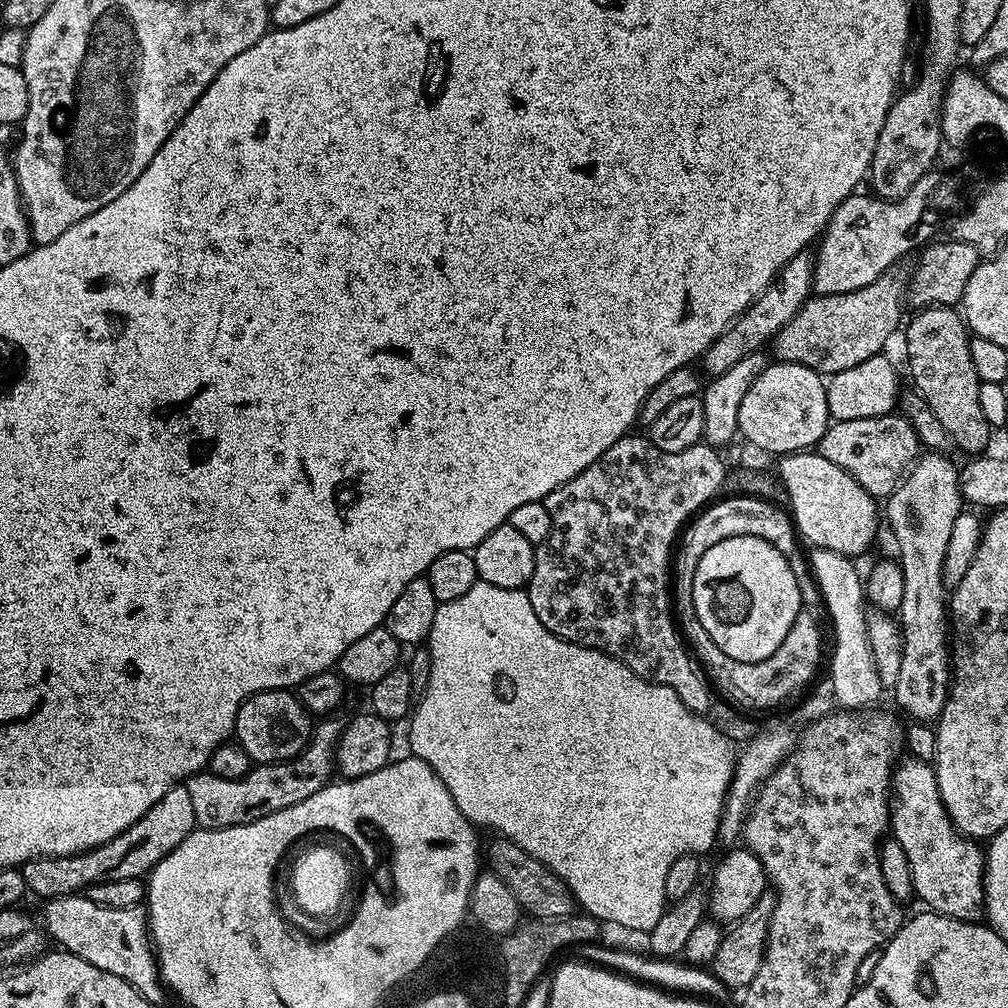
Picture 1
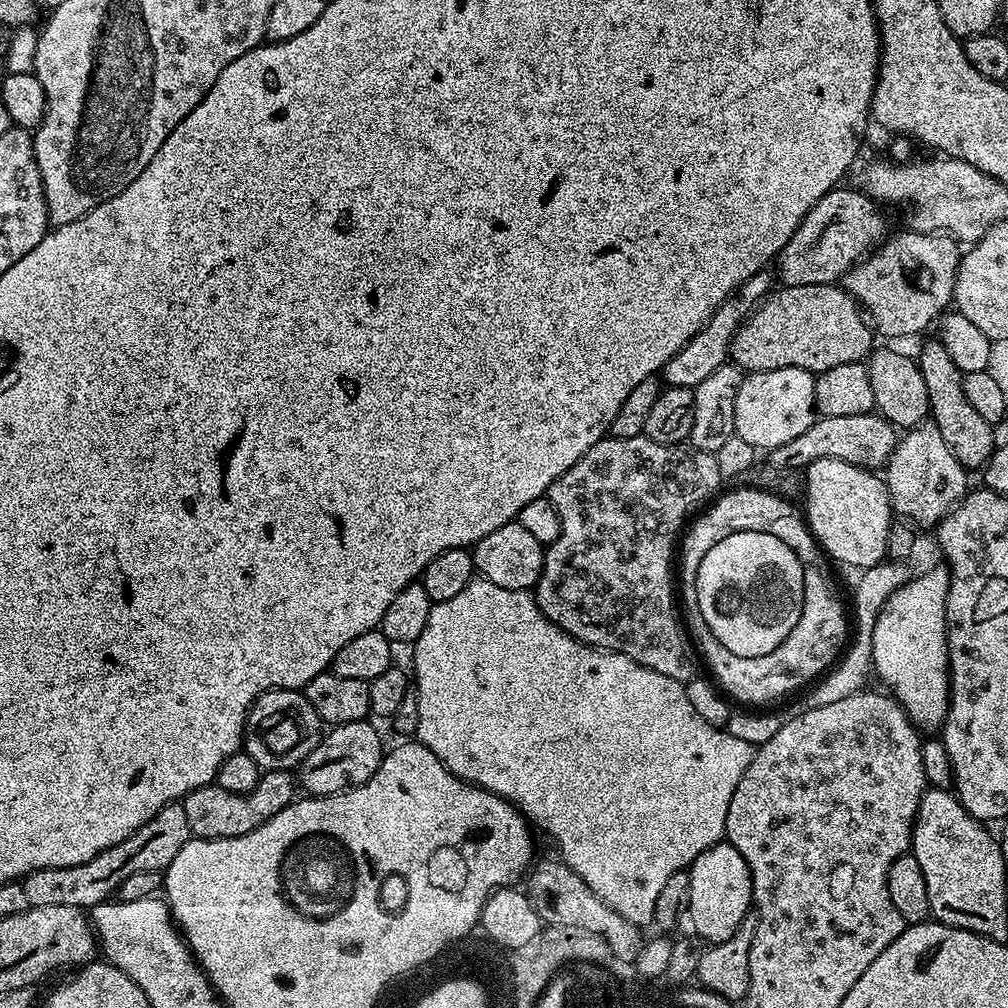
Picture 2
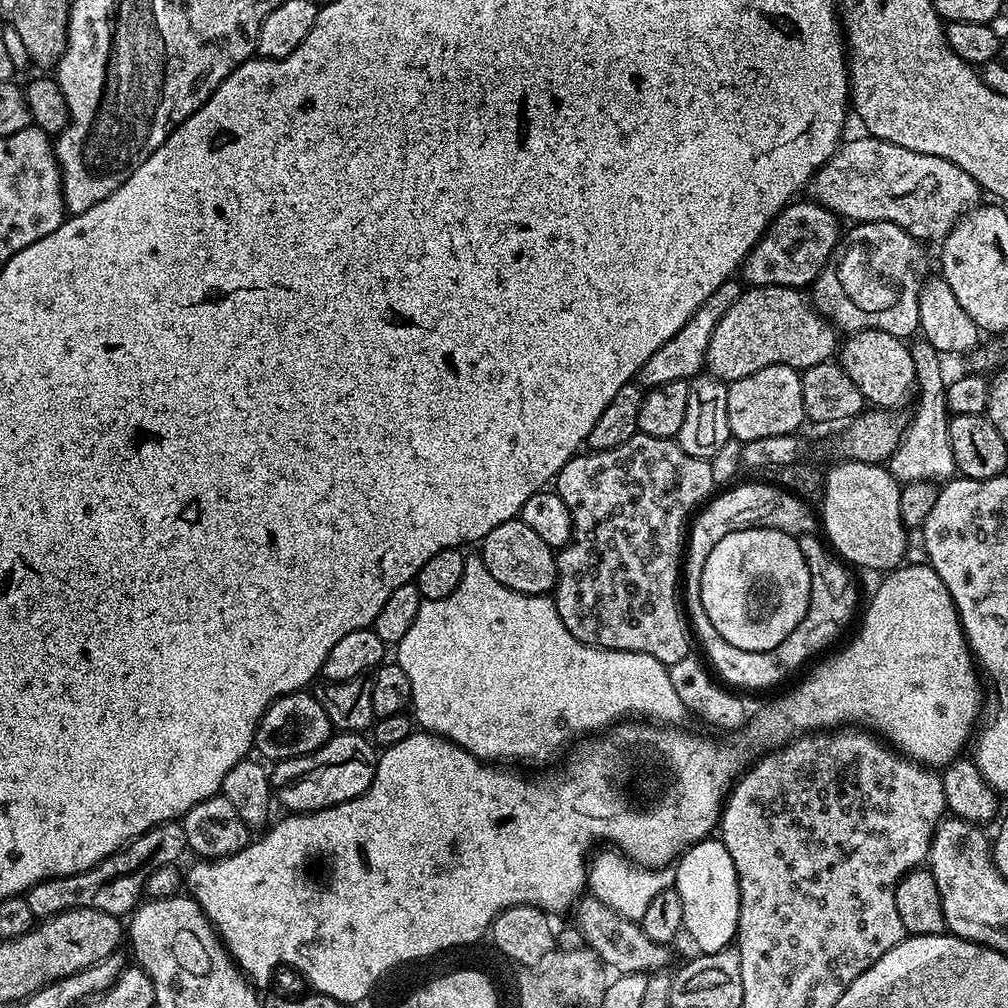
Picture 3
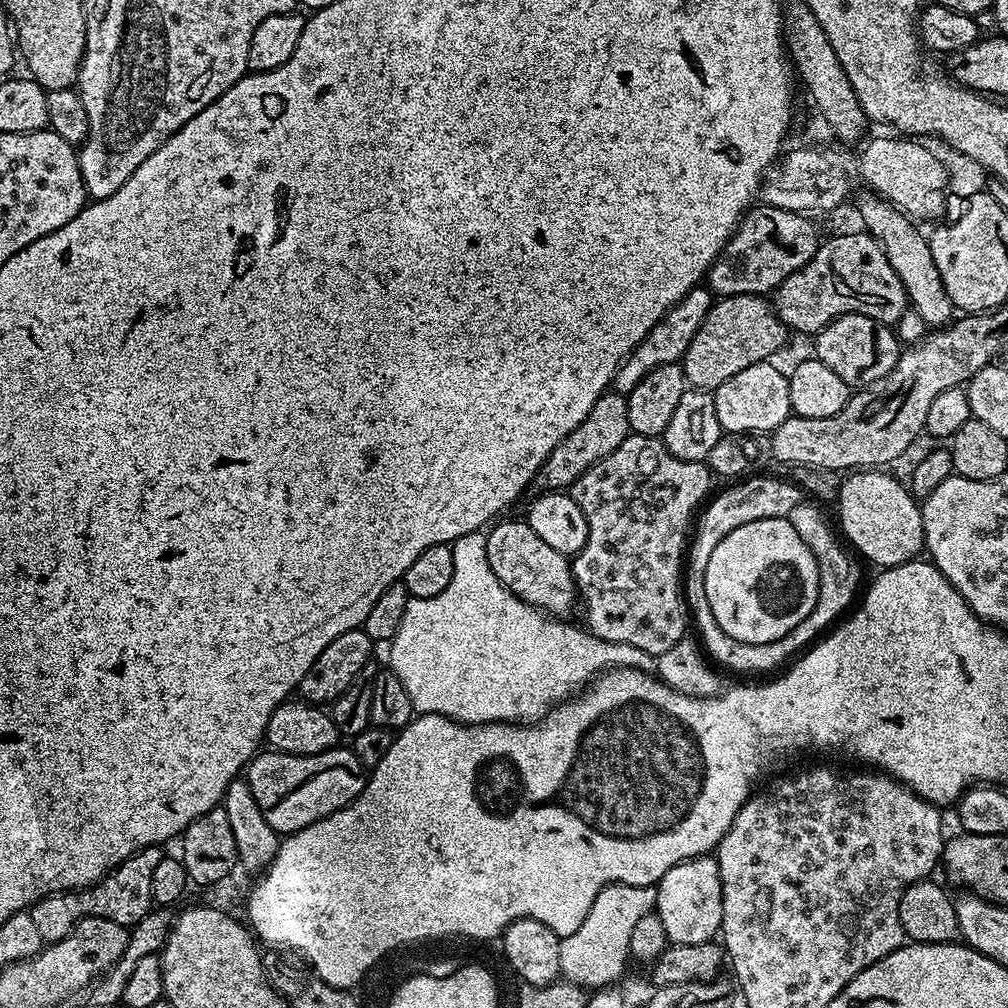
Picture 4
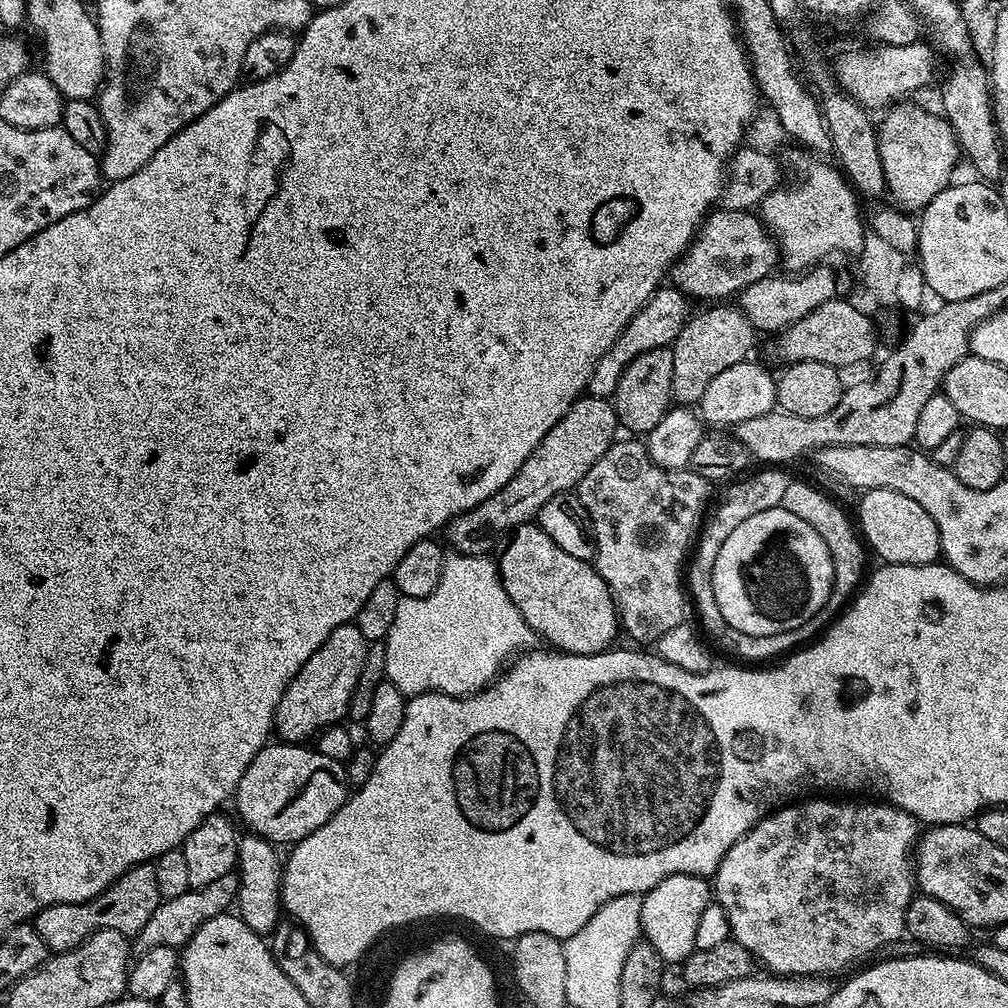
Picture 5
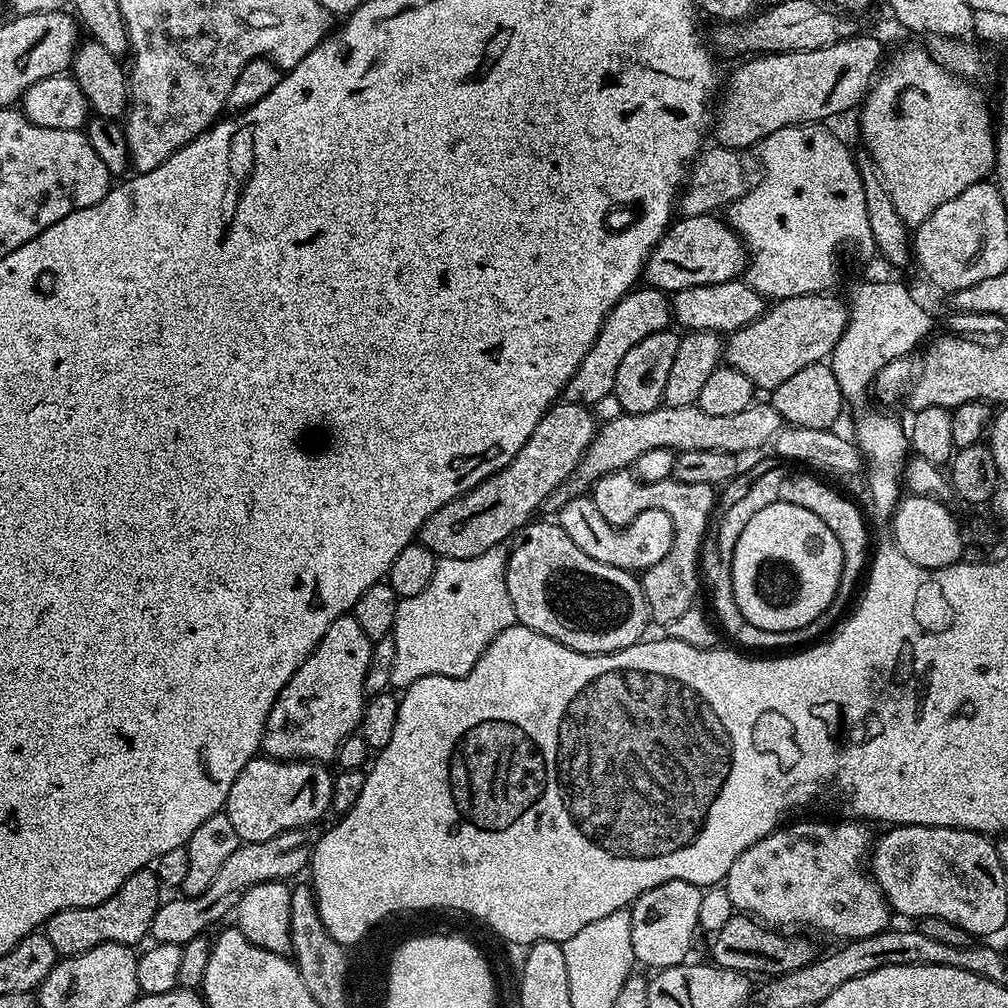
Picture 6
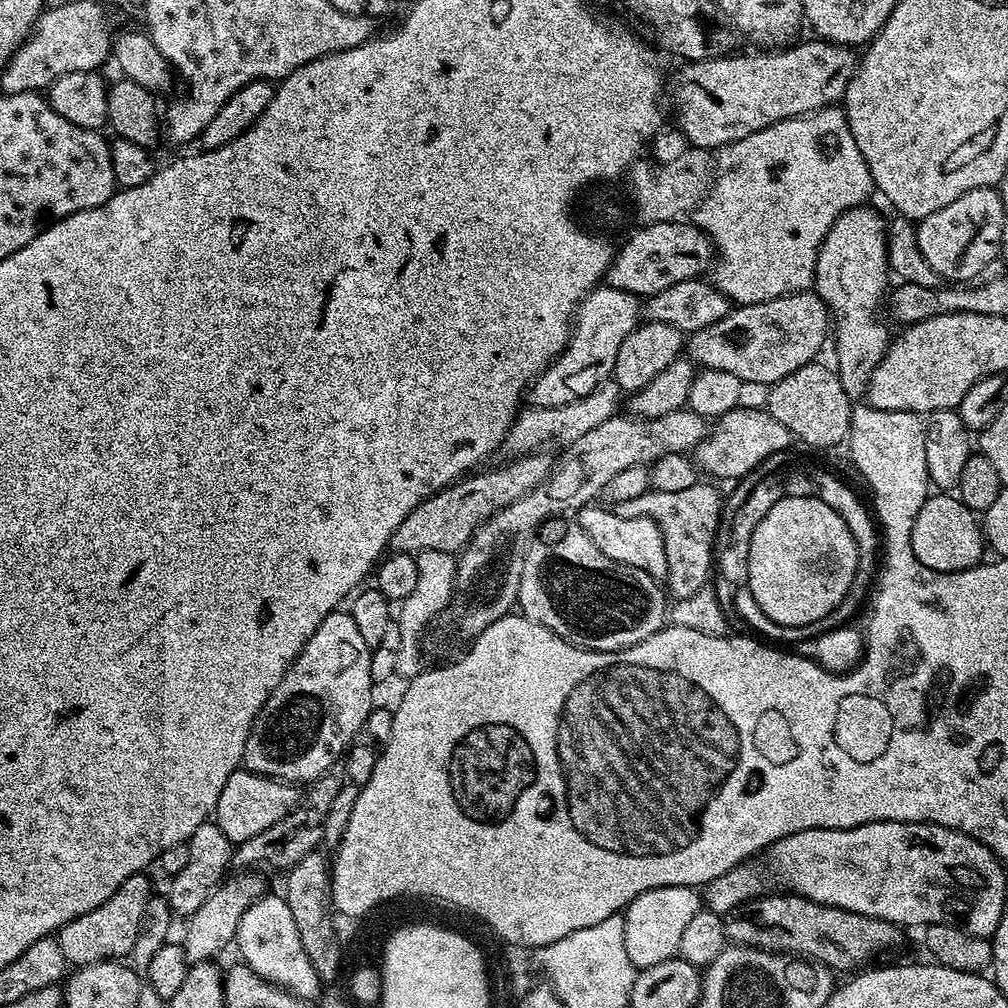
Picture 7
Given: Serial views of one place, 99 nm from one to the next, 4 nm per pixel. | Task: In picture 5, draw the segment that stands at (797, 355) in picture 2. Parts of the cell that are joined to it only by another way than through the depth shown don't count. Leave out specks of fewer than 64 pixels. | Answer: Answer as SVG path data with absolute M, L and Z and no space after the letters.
M708 306L705 312L689 315L686 326L678 334L672 344L674 354L674 382L672 383L672 399L680 406L699 405L706 386L710 381L722 374L726 366L734 366L738 362L749 359L753 355L752 347L756 344L758 333L739 307Z

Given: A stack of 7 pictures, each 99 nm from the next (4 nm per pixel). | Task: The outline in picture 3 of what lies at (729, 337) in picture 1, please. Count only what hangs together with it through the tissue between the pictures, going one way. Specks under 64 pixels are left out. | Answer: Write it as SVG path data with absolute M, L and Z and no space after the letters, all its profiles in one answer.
M729 282L718 286L718 290L714 290L714 294L706 298L706 302L702 302L702 306L690 318L690 322L686 322L686 326L682 326L682 330L678 330L678 334L674 334L674 338L666 342L666 346L658 346L658 350L650 354L650 358L638 373L640 387L647 390L666 386L666 382L692 381L703 373L706 368L704 362L706 350L710 346L710 334L714 334L714 326L718 326L722 314L726 314L728 307L743 294L744 289L745 285L740 282Z

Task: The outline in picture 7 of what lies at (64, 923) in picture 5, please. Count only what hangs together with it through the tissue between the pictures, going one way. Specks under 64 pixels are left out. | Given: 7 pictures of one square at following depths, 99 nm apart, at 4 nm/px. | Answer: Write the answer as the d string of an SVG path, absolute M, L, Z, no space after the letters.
M141 874L126 878L102 906L90 910L90 914L82 914L74 918L66 927L60 929L58 939L62 946L62 954L68 959L69 965L83 966L97 964L103 960L114 960L129 955L134 938L138 935L138 925L146 904L154 895L152 884L147 875Z

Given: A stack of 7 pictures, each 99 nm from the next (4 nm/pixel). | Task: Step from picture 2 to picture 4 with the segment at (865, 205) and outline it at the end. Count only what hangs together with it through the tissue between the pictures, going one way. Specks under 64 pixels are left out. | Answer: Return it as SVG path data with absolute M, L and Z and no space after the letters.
M766 203L753 206L740 218L740 226L733 232L731 238L724 243L724 248L718 258L708 267L706 284L717 297L737 296L750 294L764 296L775 293L776 287L790 274L802 270L810 258L814 258L816 248L822 243L821 237L816 237L816 228L811 224L809 217L803 212L791 212L775 208Z

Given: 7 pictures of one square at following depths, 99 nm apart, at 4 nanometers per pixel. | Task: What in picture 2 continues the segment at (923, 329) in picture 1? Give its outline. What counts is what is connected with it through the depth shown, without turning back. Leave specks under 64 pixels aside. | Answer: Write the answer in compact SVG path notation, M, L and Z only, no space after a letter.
M932 338L932 341L921 350L918 355L920 373L928 387L928 407L930 409L931 423L946 438L946 446L958 458L958 462L966 470L983 469L988 463L992 453L998 447L998 439L994 433L993 425L986 422L986 418L980 417L974 406L966 399L966 393L962 390L962 373L958 366L954 366L954 358L946 352L946 346L942 346L939 339Z

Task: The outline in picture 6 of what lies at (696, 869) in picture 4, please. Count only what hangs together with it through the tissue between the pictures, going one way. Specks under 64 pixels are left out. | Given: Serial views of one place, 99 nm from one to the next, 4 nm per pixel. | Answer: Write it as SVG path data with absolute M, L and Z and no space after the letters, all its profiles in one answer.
M671 880L646 890L630 905L630 942L634 946L637 961L648 970L669 968L689 959L692 939L700 928L698 910L702 907L704 892L701 885Z

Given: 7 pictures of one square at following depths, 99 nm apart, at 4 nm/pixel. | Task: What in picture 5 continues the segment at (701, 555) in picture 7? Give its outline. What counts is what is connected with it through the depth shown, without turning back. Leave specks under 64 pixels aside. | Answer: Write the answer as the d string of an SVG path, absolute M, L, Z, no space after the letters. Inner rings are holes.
M620 438L612 443L610 450L606 450L606 454L602 454L602 458L598 458L590 470L586 470L586 478L582 478L574 491L592 523L596 556L604 559L612 568L624 568L624 576L607 577L608 588L616 597L623 631L628 631L636 640L656 642L668 630L685 623L687 616L684 615L690 612L690 596L686 591L685 580L686 561L706 516L704 507L708 504L710 481L688 468L662 469L651 460L643 439L624 439L628 440ZM647 528L657 528L660 531L660 541L657 544L651 544L644 537Z

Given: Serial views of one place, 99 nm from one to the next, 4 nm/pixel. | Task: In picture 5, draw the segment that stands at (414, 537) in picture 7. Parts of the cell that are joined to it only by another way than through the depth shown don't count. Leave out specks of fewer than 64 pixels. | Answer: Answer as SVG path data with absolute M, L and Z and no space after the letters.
M591 394L581 395L572 403L571 410L544 435L544 440L536 447L534 454L522 462L514 478L510 478L502 490L490 494L486 502L448 521L447 543L452 543L453 549L462 554L489 555L493 551L491 548L496 543L499 545L515 528L533 523L542 506L546 506L554 494L573 491L582 478L586 478L586 470L590 470L590 466L594 466L594 462L598 462L598 458L610 450L617 436L616 407L611 399L603 400Z

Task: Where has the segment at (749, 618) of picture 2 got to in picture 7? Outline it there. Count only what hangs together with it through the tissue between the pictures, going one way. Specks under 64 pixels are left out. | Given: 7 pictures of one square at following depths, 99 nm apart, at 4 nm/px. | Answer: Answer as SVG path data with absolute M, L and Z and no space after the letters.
M785 494L759 522L750 540L750 592L754 594L754 602L758 602L762 614L766 614L773 624L780 624L783 628L801 628L826 618L839 606L842 598L846 598L861 559L854 534L850 534L850 526L846 526L838 510L830 510L830 506L818 498L794 498Z

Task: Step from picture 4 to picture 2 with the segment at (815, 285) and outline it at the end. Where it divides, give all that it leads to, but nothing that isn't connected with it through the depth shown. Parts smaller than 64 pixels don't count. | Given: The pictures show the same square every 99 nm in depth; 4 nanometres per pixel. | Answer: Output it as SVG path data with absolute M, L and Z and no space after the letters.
M903 230L895 236L889 235L863 262L844 275L842 287L856 299L866 313L871 327L884 336L916 336L935 325L949 311L956 295L956 275L962 255L957 241L948 236L931 236L921 232Z

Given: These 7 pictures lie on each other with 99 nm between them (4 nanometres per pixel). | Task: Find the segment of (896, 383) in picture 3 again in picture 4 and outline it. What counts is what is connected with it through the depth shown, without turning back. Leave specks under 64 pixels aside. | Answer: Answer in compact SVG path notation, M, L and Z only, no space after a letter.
M857 312L831 320L823 330L815 333L814 340L815 359L830 366L830 370L834 370L834 374L838 374L838 378L842 378L842 382L846 382L852 390L864 390L883 380L898 362L902 351L902 345L889 325Z

